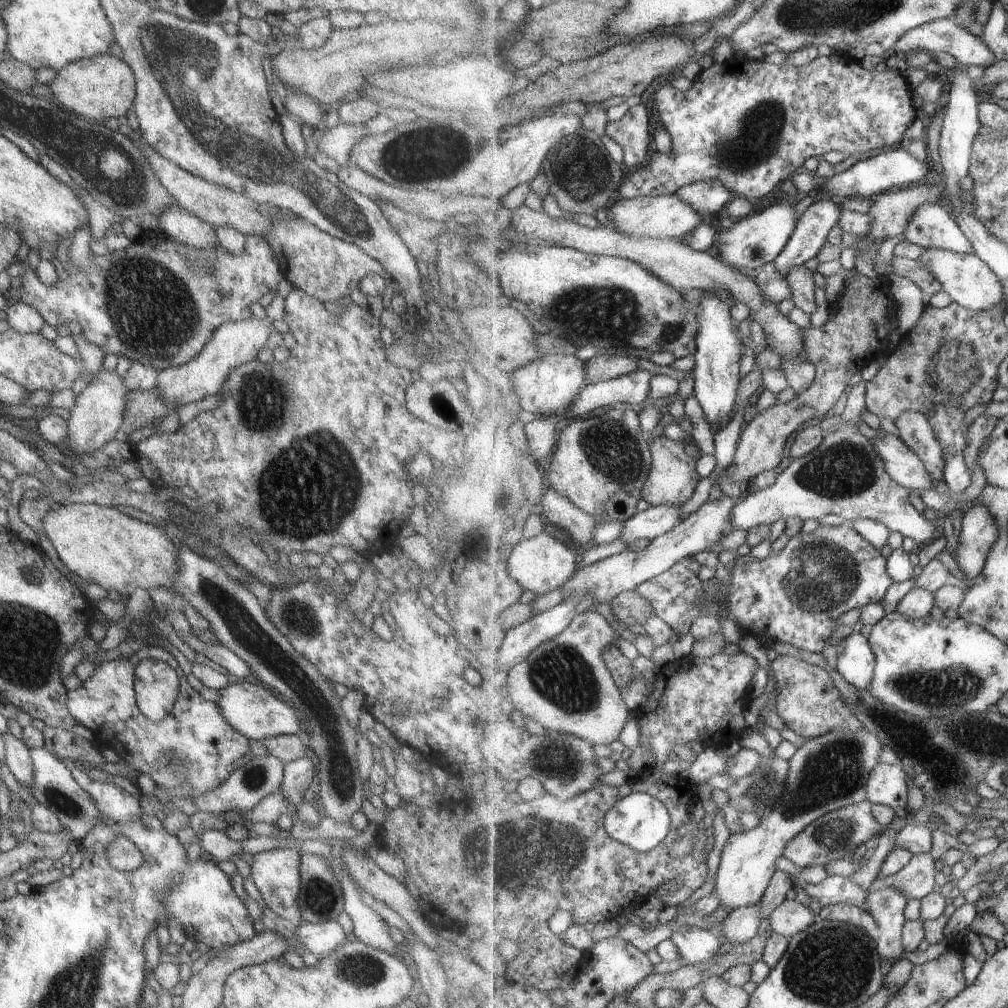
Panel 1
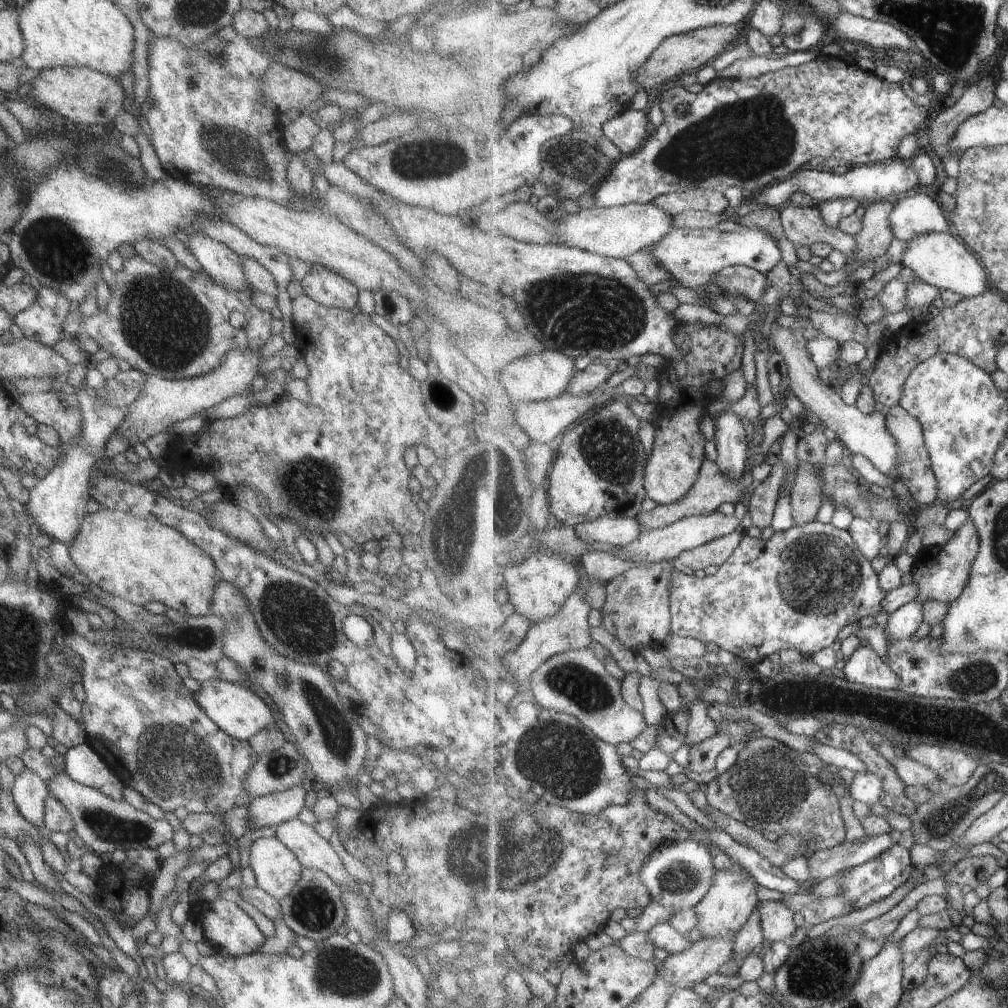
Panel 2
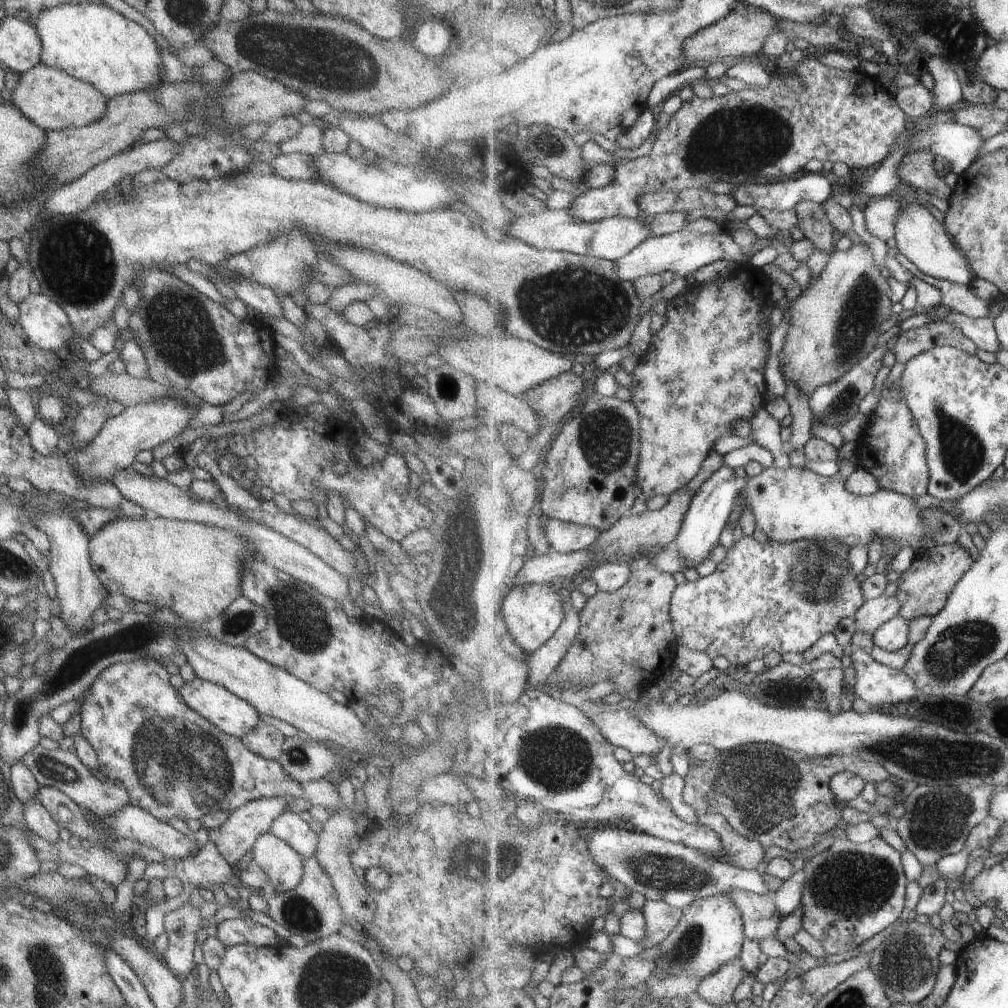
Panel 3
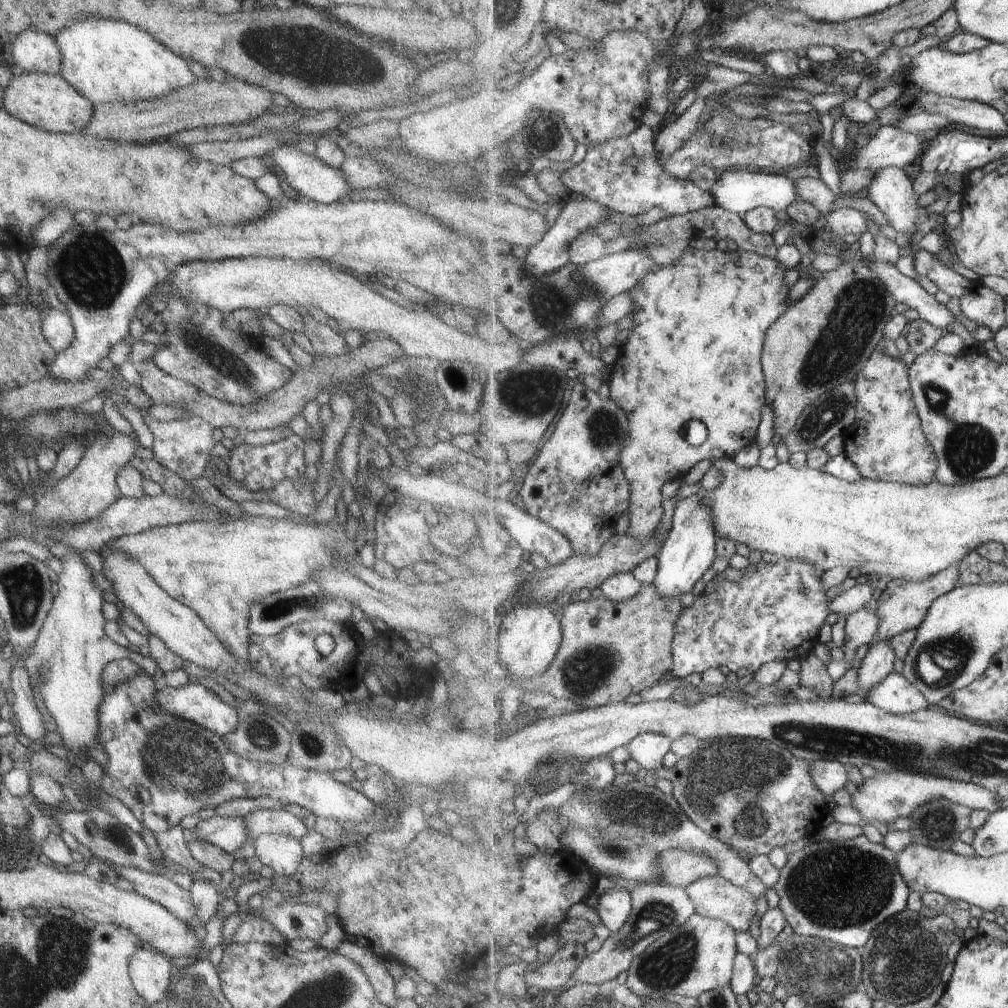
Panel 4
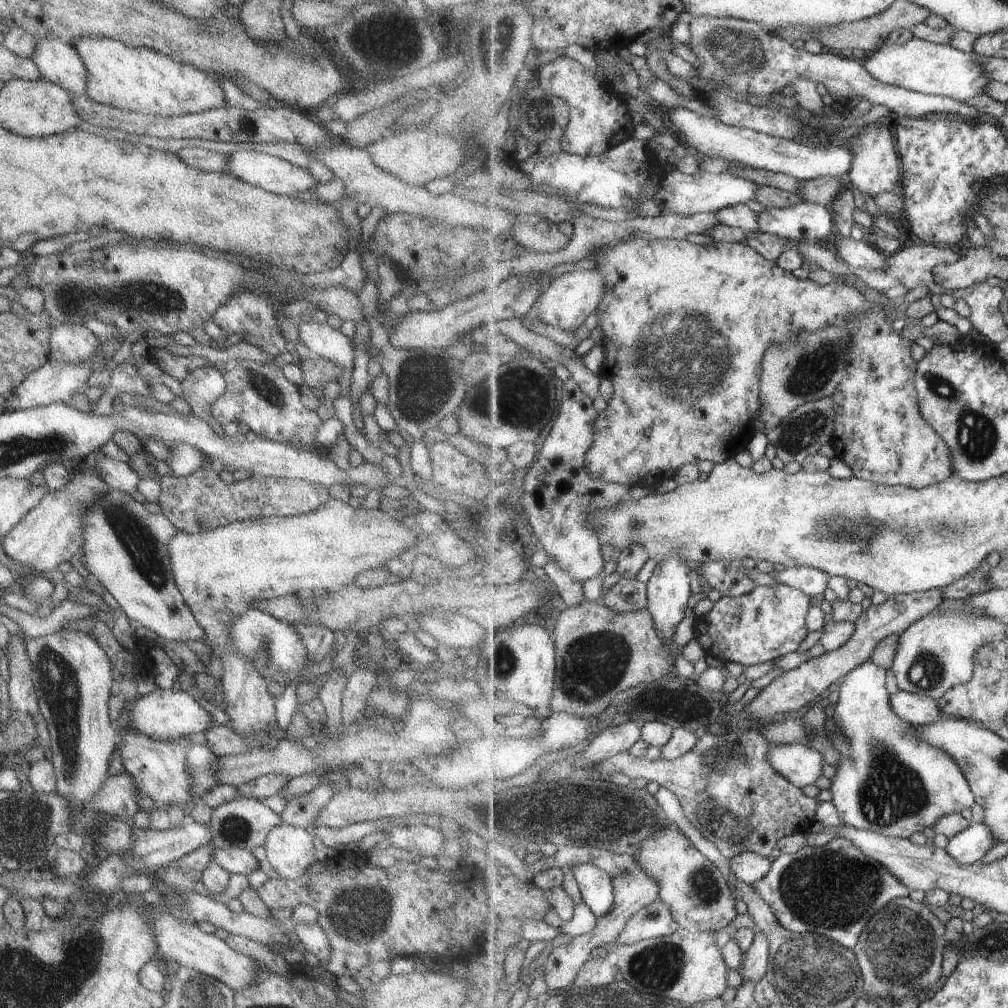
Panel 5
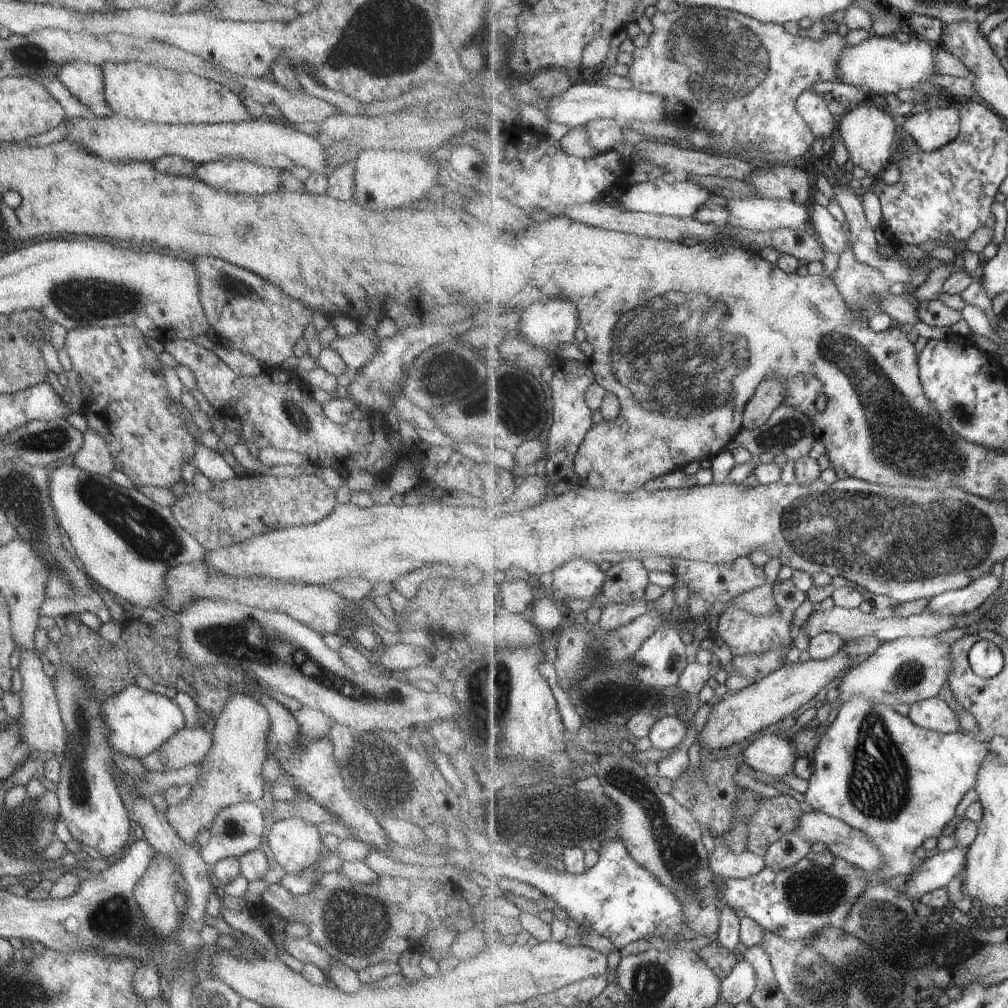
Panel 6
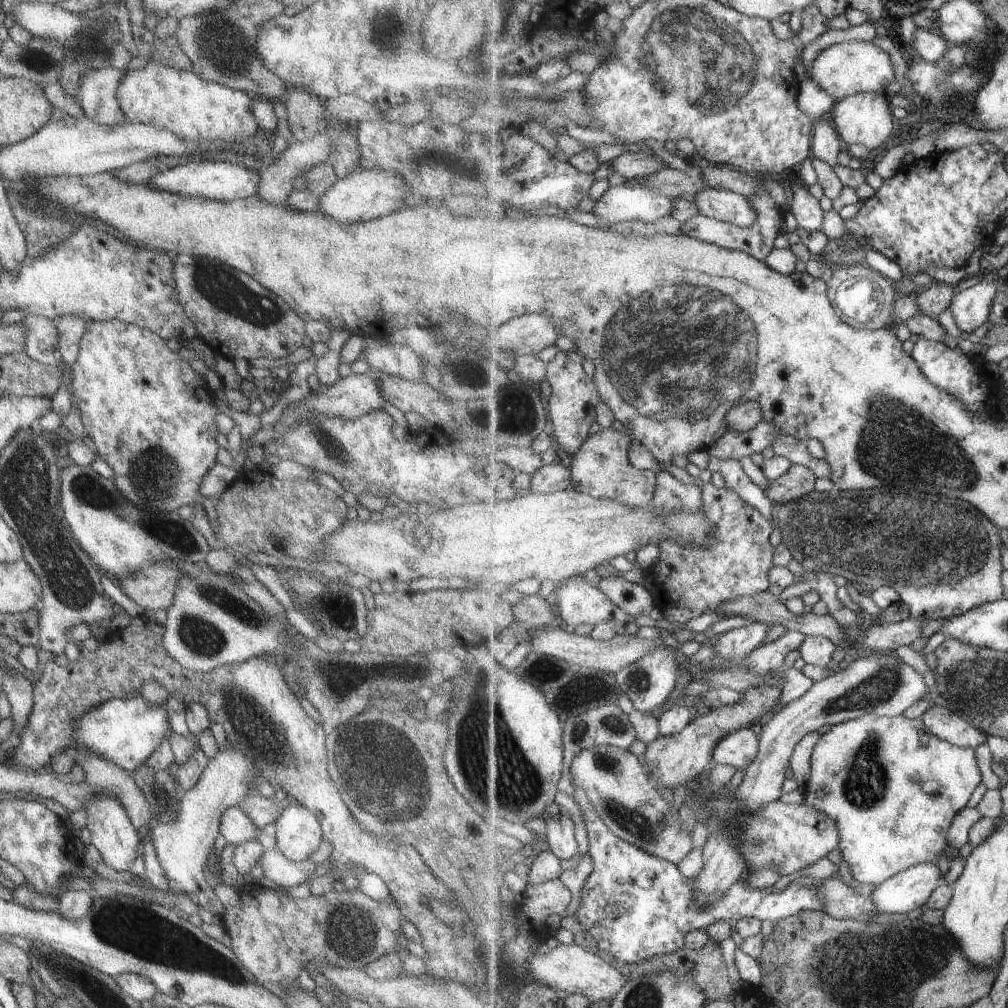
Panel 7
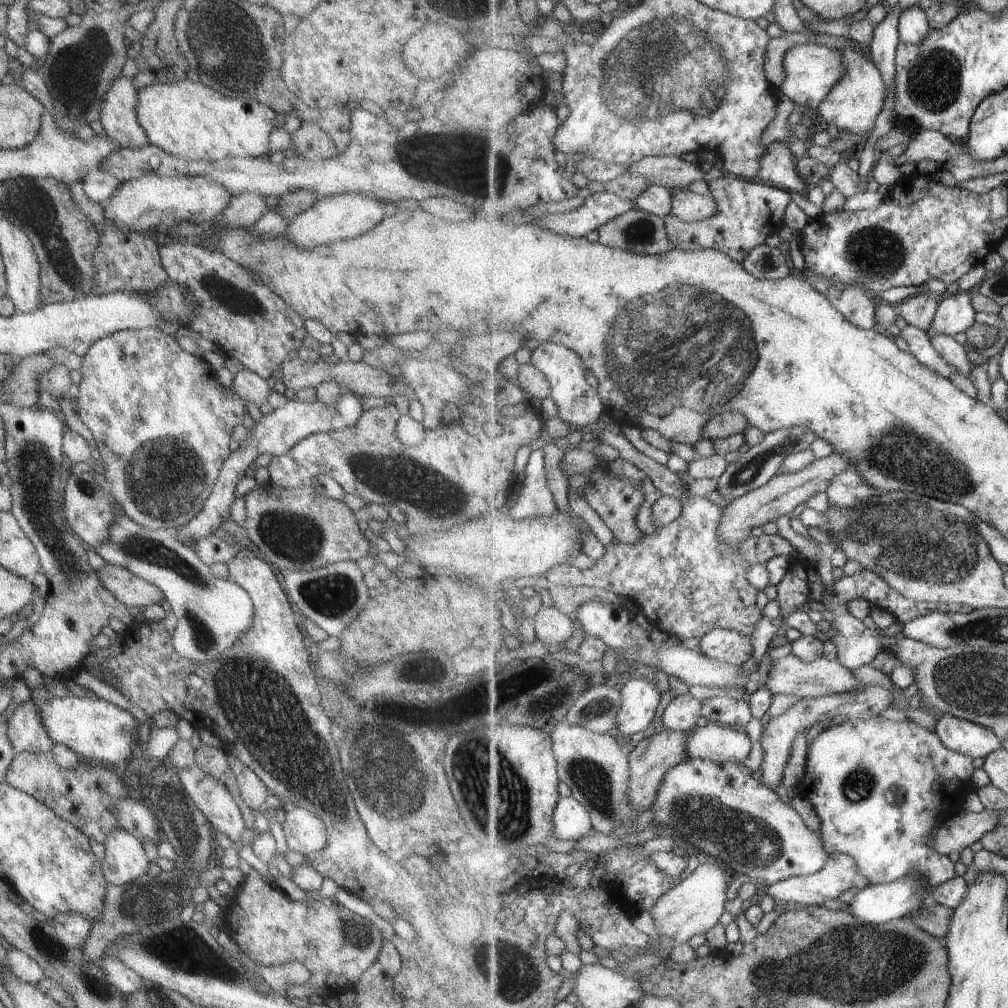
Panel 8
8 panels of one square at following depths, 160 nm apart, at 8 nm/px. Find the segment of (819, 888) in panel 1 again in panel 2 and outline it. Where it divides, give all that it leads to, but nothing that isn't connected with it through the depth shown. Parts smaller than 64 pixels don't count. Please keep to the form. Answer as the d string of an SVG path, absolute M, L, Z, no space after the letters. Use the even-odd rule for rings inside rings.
M700 826L701 830L710 833L710 838L719 848L735 862L739 862L760 886L782 894L812 894L813 886L803 886L799 880L794 880L781 867L769 862L763 854L739 843L731 834L717 828Z

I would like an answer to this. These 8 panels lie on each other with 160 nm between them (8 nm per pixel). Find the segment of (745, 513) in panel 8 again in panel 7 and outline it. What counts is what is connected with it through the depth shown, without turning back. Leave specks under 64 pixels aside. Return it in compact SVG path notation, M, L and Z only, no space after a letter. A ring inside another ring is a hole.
M793 465L787 474L778 480L770 481L765 495L773 503L774 509L775 505L785 505L812 494L818 480L807 466Z

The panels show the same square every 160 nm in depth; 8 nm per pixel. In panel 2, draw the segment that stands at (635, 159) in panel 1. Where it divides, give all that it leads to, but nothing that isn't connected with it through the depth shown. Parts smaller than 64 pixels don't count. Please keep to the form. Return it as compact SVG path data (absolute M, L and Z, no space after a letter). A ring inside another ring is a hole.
M626 109L623 114L605 122L604 136L626 157L637 154L647 142L651 126L646 110Z

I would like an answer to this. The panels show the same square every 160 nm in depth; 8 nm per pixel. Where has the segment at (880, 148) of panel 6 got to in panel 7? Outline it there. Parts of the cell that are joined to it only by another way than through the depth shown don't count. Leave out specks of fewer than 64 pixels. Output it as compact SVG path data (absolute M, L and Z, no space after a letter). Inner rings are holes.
M861 91L834 102L827 118L848 145L862 144L869 150L875 150L875 148L883 146L895 130L892 108L888 97L881 91Z

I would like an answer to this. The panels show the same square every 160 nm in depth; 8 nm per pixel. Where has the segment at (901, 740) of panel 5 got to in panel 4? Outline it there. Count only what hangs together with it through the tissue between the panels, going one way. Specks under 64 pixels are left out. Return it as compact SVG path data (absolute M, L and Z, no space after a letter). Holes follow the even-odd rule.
M877 642L870 646L866 657L856 665L858 668L858 685L856 693L860 694L866 701L866 695L881 684L893 671L893 664L897 659L897 652L891 646L891 642ZM879 772L872 778L865 778L865 782L858 786L857 792L852 794L851 807L859 810L867 820L879 820L890 825L895 820L910 819L915 810L919 810L923 804L929 804L937 798L947 798L951 802L967 806L971 810L987 810L995 813L1001 810L1001 800L984 787L978 787L974 783L949 780L941 775L933 776L929 772Z

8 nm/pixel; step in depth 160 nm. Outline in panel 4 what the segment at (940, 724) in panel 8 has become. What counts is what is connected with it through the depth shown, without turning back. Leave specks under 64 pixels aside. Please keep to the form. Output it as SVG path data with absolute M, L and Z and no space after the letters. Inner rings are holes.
M891 672L881 684L877 684L866 702L894 714L912 714L932 707L928 699L903 675Z

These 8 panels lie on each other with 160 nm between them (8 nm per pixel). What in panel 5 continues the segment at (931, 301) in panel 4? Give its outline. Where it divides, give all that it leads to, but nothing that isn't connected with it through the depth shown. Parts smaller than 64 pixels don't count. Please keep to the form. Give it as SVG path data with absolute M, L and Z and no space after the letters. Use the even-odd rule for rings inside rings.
M859 233L850 237L839 237L833 244L837 254L851 267L863 267L882 271L888 269L888 255L878 248L873 249L862 240Z

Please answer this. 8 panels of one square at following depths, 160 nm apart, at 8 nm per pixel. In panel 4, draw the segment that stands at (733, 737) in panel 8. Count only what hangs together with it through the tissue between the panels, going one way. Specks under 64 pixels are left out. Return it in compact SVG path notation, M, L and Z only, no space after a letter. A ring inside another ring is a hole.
M811 761L811 774L815 778L817 788L825 795L833 795L838 790L845 790L851 778L848 767L838 761Z

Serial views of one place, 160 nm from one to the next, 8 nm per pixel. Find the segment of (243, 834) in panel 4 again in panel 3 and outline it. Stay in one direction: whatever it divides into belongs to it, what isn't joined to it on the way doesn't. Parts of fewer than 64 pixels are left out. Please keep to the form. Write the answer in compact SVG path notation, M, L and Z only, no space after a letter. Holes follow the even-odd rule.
M269 796L247 802L233 810L219 828L209 830L207 832L209 840L215 844L215 848L217 848L221 858L233 867L237 862L246 858L254 840L261 834L268 832L271 822L277 816L283 814L285 810L289 811L291 800L289 796Z

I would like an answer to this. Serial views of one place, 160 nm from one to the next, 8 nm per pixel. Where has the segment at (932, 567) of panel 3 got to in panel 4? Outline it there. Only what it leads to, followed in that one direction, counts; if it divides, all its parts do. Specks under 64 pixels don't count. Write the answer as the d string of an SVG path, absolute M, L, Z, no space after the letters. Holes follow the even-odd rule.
M955 564L955 566L947 566L945 570L933 574L925 582L909 582L909 580L893 580L889 582L882 592L878 608L881 624L879 624L879 630L877 630L877 634L875 634L875 638L873 638L873 642L869 647L877 644L877 642L891 641L899 634L919 629L921 624L925 622L925 618L927 618L933 604L941 596L955 590L959 584L959 576L961 576L961 566Z

